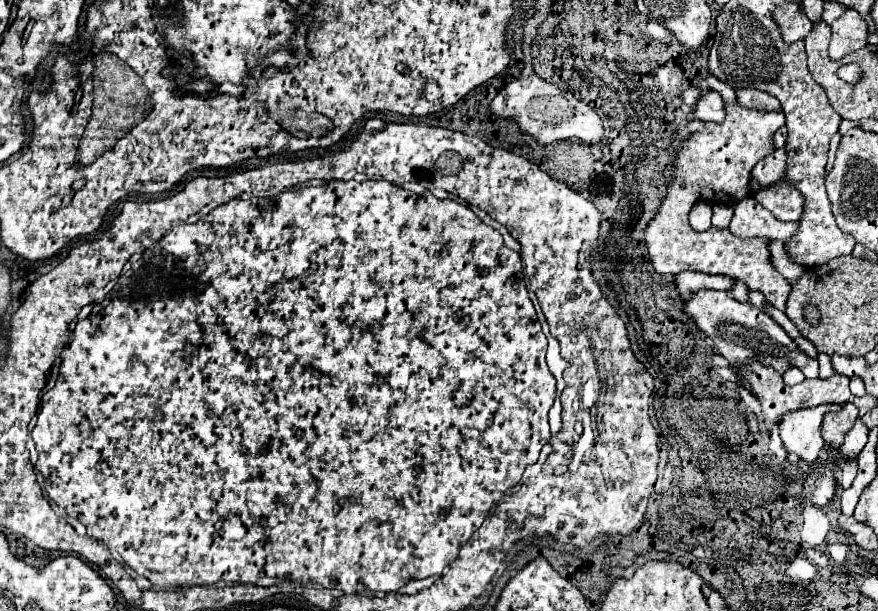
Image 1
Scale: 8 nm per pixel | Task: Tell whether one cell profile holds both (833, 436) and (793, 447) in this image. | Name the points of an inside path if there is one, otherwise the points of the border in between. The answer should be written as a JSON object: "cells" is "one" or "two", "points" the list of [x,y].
{"cells":"two","points":[[826,449],[824,445],[824,438],[821,432],[822,421],[828,413],[838,412],[839,410],[841,410],[844,404]]}

